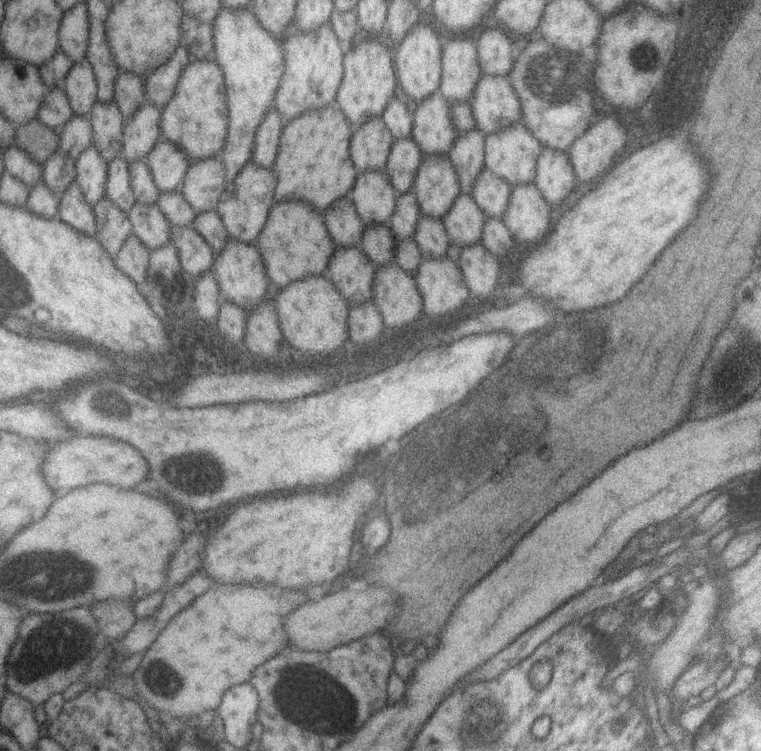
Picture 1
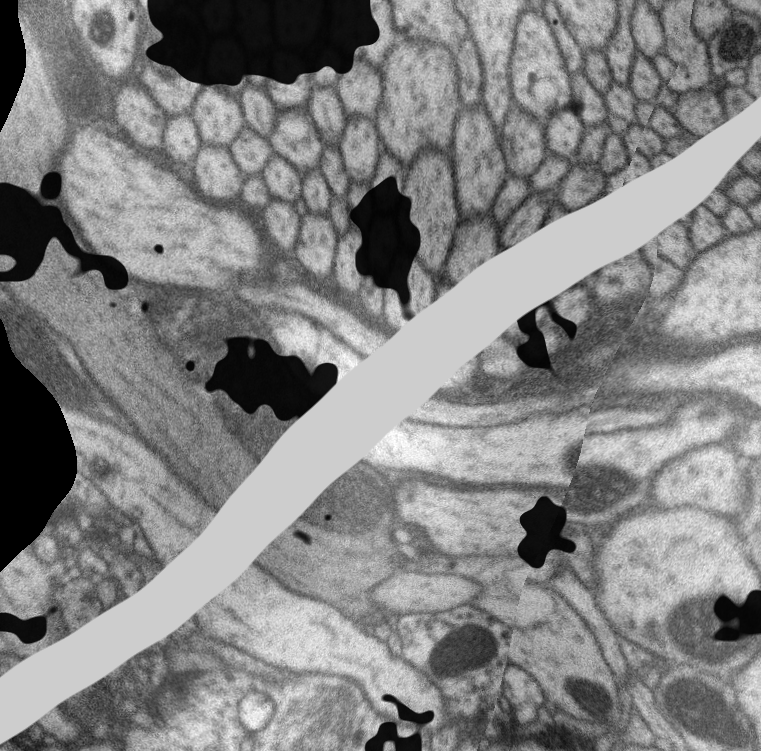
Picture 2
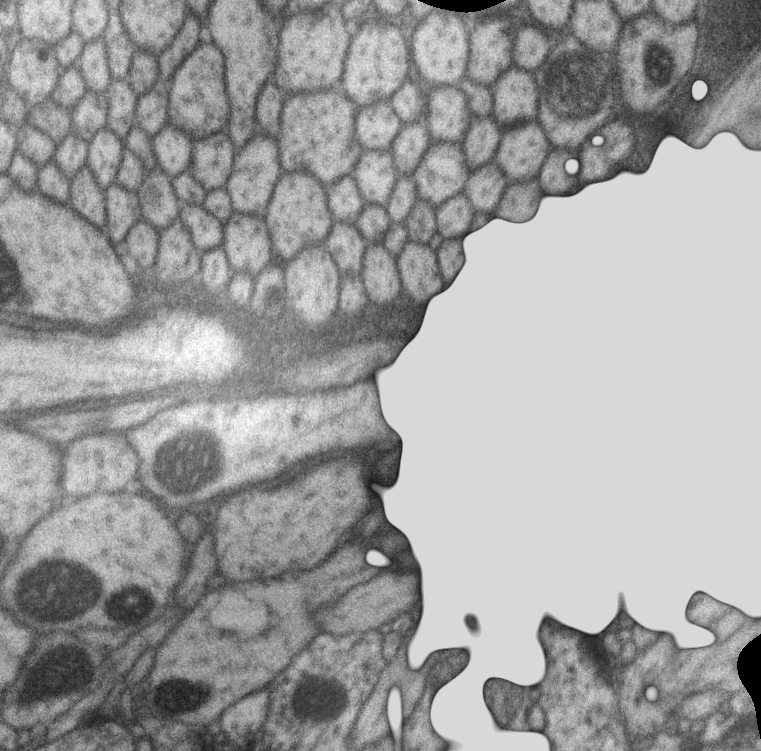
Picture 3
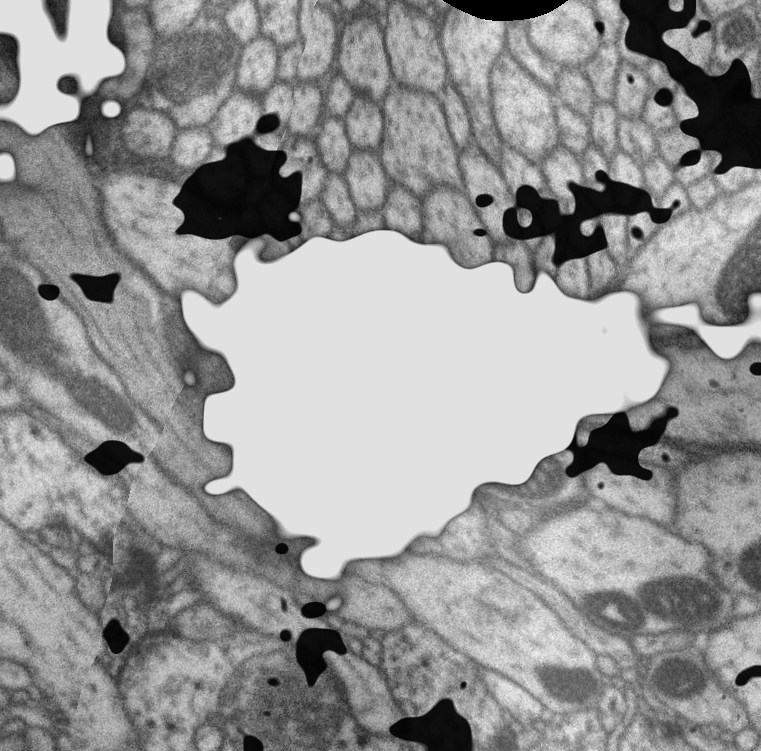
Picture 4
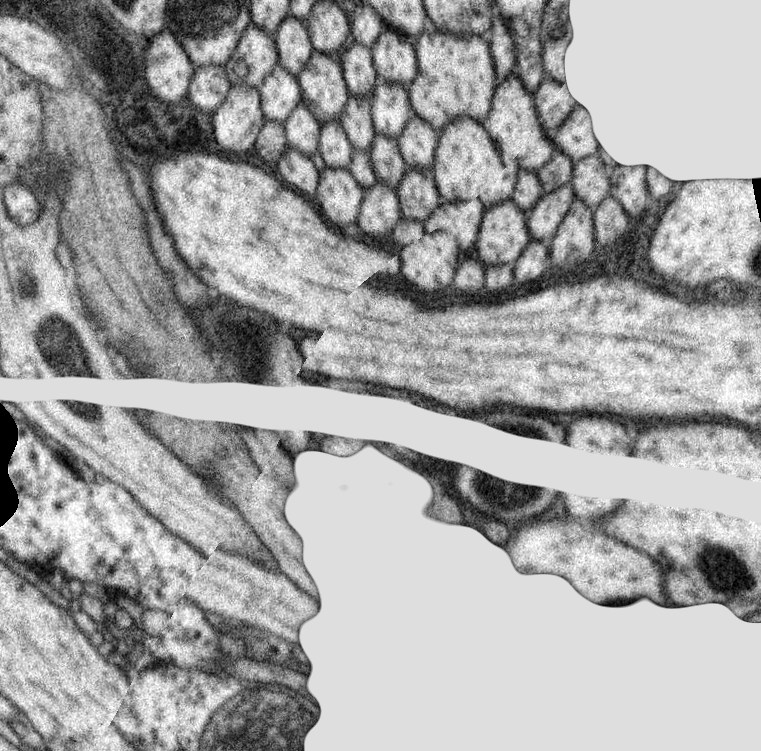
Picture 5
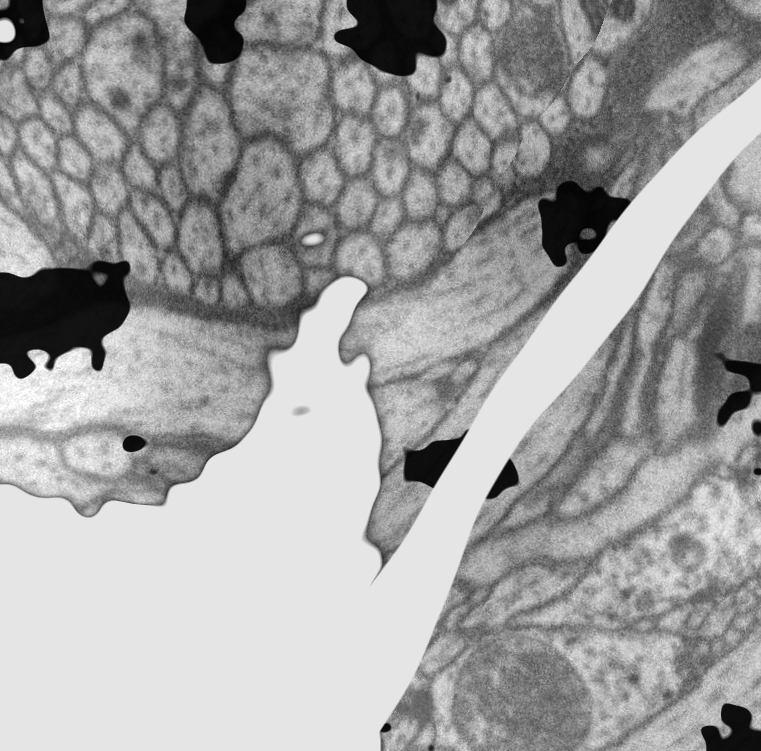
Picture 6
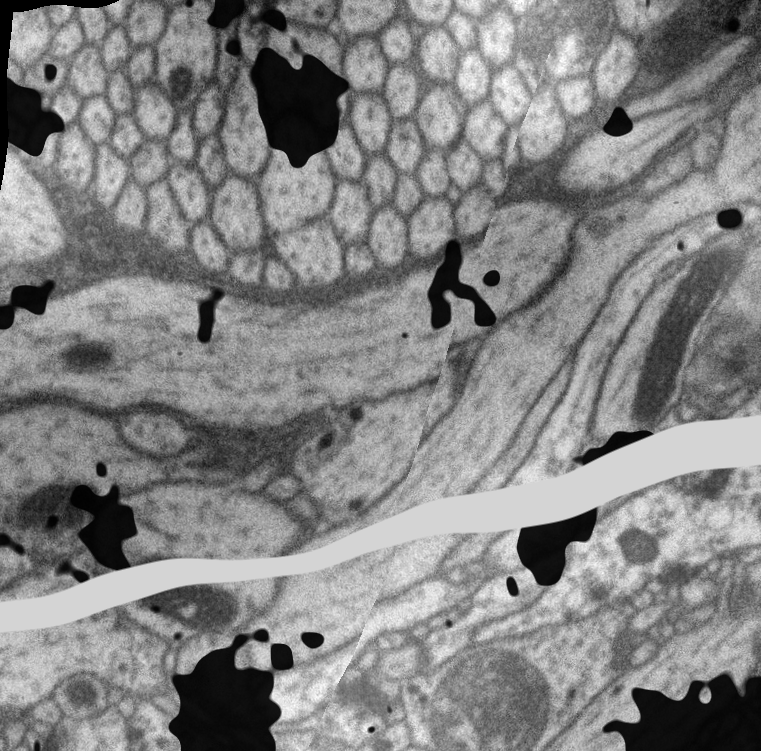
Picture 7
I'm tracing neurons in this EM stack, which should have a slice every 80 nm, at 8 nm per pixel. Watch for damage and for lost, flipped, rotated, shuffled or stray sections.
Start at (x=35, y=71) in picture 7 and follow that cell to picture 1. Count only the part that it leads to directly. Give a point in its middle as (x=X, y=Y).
(x=37, y=140)

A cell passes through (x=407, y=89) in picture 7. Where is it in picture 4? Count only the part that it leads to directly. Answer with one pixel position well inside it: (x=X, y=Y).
(x=334, y=146)

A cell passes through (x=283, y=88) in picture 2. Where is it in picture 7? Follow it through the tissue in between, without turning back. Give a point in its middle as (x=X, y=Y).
(x=438, y=54)

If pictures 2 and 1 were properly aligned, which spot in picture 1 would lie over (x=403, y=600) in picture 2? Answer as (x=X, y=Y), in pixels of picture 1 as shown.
(x=382, y=622)

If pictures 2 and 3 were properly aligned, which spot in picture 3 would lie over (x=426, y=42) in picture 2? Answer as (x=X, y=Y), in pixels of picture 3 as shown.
(x=313, y=99)

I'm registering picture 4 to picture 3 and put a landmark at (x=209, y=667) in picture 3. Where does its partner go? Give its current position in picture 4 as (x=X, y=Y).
(x=550, y=660)

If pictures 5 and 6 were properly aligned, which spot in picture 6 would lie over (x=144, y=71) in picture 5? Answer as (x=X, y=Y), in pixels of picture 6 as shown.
(x=607, y=97)

